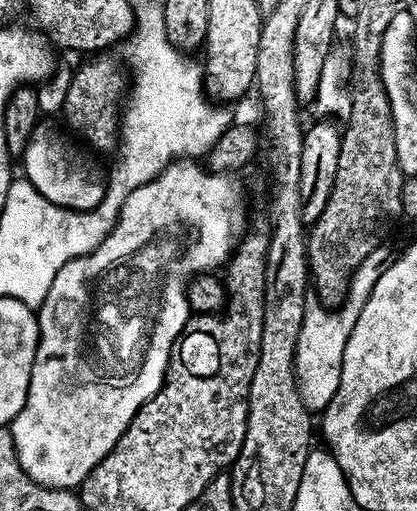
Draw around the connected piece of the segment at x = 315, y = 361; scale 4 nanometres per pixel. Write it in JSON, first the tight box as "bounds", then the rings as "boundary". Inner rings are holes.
{"bounds":[296,245,394,412],"boundary":[[[387,245],[374,248],[352,277],[348,289],[348,299],[340,306],[329,308],[319,304],[308,304],[304,307],[302,332],[298,334],[296,349],[296,383],[302,396],[302,404],[306,404],[309,412],[323,412],[334,400],[334,392],[338,392],[338,384],[342,380],[342,360],[346,352],[346,340],[350,340],[350,332],[354,332],[354,320],[358,320],[358,312],[370,300],[370,292],[374,292],[374,284],[382,280],[382,272],[390,268],[394,257]],[[313,305],[313,306],[312,306]]]}

